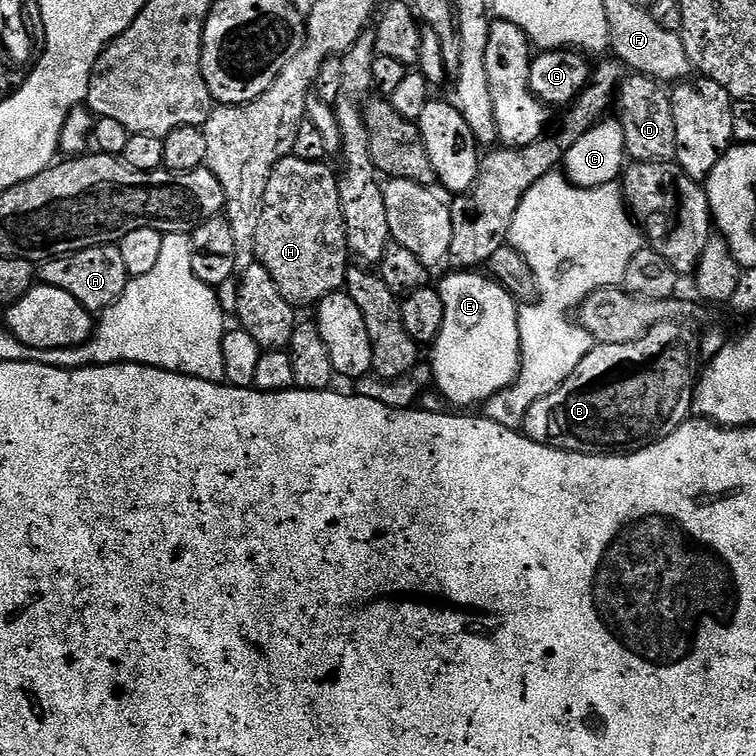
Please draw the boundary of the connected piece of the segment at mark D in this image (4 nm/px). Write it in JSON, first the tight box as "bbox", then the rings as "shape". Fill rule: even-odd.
{"bbox":[614,74,676,161],"shape":[[[639,74],[625,75],[614,97],[614,116],[620,121],[620,129],[624,135],[624,151],[633,161],[675,161],[676,135],[672,97],[661,81]]]}

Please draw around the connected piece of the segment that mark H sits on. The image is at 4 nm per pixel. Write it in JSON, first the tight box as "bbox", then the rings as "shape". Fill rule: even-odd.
{"bbox":[256,155,350,310],"shape":[[[294,155],[276,163],[266,186],[262,222],[258,222],[256,259],[270,270],[270,278],[274,278],[274,286],[278,286],[278,294],[282,294],[282,298],[297,310],[319,305],[330,294],[341,291],[348,278],[350,253],[340,205],[340,186],[337,173],[332,173],[326,165],[324,162],[306,162]]]}

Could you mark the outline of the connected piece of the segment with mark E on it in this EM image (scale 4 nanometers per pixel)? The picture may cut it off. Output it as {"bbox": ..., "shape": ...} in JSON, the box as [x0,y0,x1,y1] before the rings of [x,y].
{"bbox":[430,270,520,410],"shape":[[[452,270],[449,271],[449,276],[444,281],[438,284],[440,289],[440,297],[444,303],[444,321],[442,322],[442,330],[438,334],[438,338],[431,345],[432,359],[430,365],[433,368],[433,381],[435,391],[440,391],[450,403],[453,404],[453,409],[456,410],[472,410],[477,406],[483,406],[488,403],[490,398],[494,398],[494,394],[505,392],[508,387],[516,380],[516,375],[520,372],[520,340],[519,340],[519,307],[518,301],[512,293],[507,292],[503,284],[495,279],[489,278],[487,275],[479,276],[481,273],[476,270]]]}

